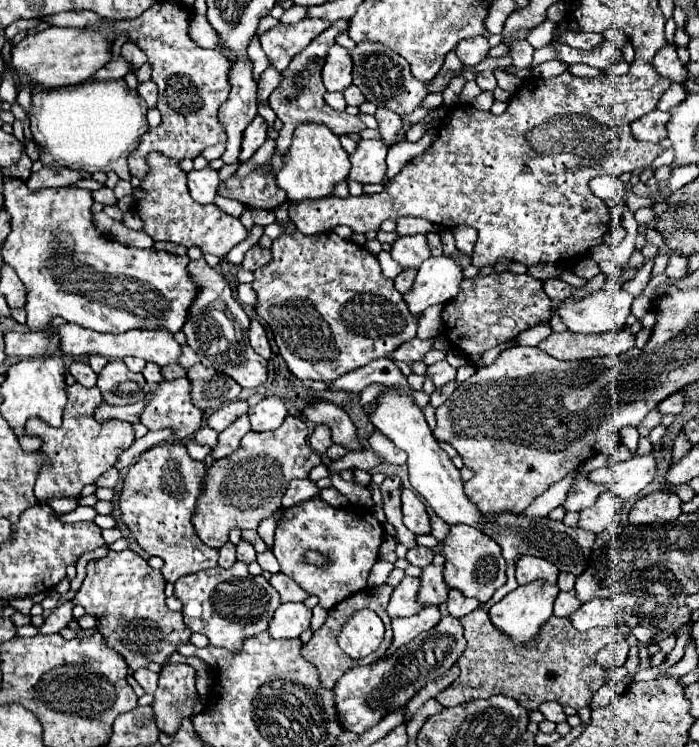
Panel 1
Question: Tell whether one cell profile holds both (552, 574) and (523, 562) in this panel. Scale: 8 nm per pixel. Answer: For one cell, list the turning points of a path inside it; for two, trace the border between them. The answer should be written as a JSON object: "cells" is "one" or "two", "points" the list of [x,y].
{"cells":"one","points":[[545,575]]}

